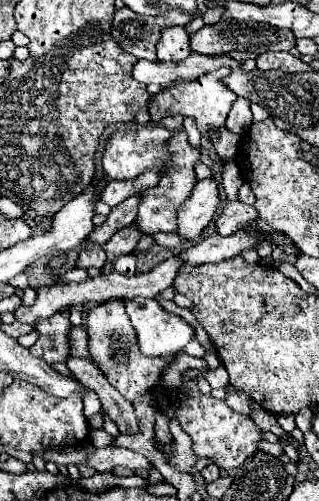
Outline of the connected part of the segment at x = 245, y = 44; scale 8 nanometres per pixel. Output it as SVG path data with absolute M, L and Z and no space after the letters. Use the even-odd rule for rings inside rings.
M222 18L214 26L202 26L196 34L190 36L190 48L192 52L198 52L198 54L222 54L222 52L232 52L232 50L264 54L264 52L280 52L280 50L288 52L294 46L296 46L296 36L292 34L292 30L260 26L256 22L230 22L226 18Z

